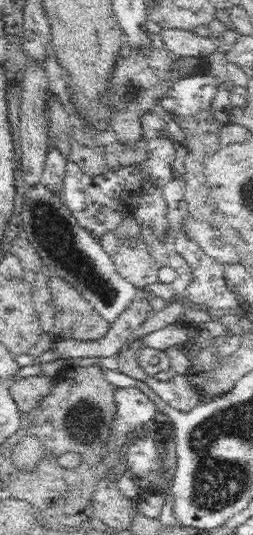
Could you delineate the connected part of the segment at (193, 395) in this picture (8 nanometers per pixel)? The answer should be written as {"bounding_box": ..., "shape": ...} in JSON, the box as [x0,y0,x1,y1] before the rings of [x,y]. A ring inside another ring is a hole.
{"bounding_box":[144,374,201,413],"shape":[[[176,374],[168,381],[160,381],[154,376],[147,375],[144,382],[152,388],[166,404],[178,411],[188,413],[200,403],[201,393],[191,385],[186,375]]]}

